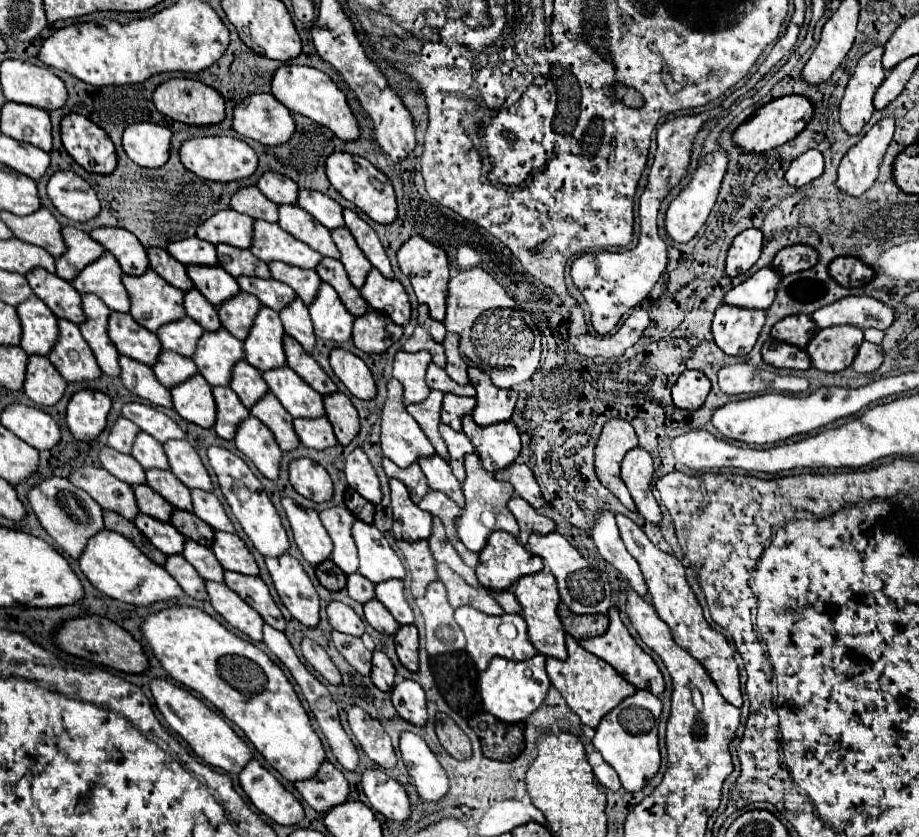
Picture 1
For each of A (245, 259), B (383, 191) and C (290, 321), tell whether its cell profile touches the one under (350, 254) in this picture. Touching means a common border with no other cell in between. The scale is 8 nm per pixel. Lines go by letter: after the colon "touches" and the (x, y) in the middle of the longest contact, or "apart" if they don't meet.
A: apart
B: apart
C: apart

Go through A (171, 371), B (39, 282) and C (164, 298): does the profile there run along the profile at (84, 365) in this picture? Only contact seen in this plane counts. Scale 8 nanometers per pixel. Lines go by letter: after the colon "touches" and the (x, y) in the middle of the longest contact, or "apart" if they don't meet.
A: apart
B: touches (69, 320)
C: apart

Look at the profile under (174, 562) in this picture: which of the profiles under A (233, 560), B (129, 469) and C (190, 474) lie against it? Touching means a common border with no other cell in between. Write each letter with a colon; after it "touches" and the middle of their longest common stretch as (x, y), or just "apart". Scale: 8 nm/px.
A: apart
B: apart
C: apart

